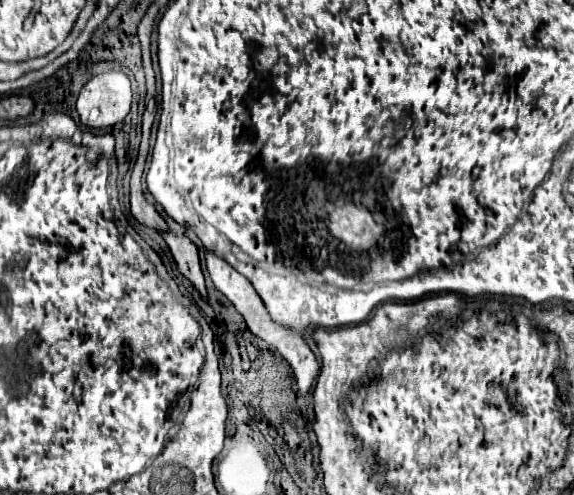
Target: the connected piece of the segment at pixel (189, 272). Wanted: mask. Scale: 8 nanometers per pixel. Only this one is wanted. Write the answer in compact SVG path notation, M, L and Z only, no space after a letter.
M172 231L162 233L162 237L172 251L172 257L178 265L178 271L194 285L194 289L200 293L200 297L204 301L208 301L208 293L206 293L206 287L204 287L204 275L202 275L202 269L200 269L200 259L198 259L196 245L186 237L174 235Z

